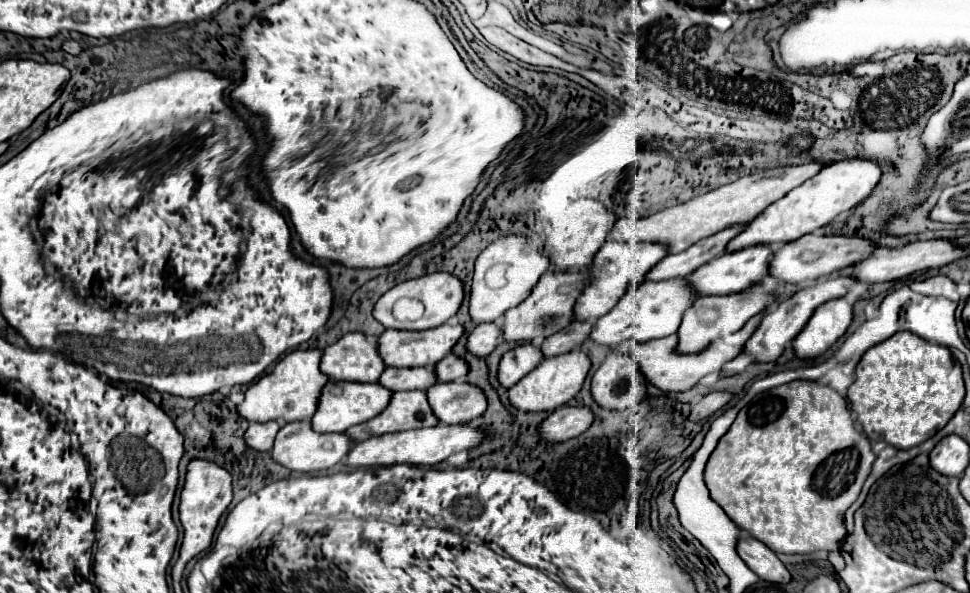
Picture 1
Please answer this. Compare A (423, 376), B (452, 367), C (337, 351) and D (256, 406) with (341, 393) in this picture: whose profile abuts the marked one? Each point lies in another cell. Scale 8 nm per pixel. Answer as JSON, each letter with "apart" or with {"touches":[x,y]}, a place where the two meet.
{"A":{"touches":[383,387]},"B":"apart","C":{"touches":[352,381]},"D":{"touches":[317,399]}}

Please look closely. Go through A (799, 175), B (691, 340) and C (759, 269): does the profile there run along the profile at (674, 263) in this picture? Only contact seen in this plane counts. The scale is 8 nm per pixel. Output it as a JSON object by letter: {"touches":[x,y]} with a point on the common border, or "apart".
{"A":{"touches":[706,237]},"B":"apart","C":{"touches":[702,264]}}

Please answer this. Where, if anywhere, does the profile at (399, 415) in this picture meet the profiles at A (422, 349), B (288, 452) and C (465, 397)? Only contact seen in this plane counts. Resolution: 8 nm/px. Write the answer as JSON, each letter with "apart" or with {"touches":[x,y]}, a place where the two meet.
{"A":"apart","B":{"touches":[348,438]},"C":{"touches":[430,406]}}

